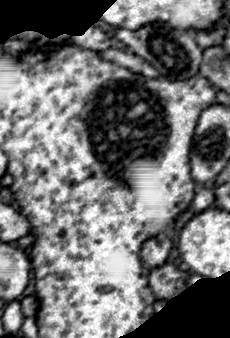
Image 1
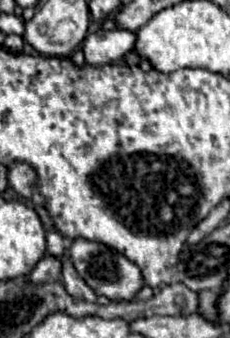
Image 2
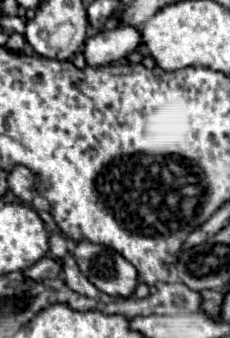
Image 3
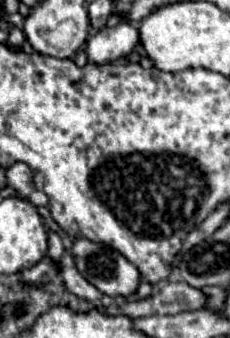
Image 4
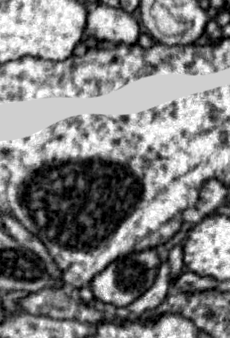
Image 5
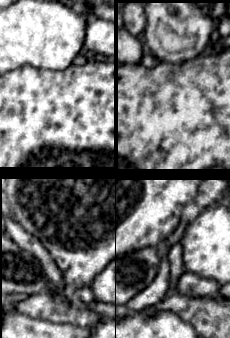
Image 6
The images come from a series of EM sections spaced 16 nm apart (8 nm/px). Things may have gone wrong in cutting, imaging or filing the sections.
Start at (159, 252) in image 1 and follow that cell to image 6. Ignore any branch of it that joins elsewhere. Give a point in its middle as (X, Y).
(214, 188)

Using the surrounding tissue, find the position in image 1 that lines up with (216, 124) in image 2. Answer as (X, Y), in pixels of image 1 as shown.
(35, 92)

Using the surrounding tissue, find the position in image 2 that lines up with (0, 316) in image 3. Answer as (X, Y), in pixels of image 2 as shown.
(2, 324)

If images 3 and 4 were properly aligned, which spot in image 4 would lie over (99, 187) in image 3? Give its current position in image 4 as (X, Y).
(96, 184)

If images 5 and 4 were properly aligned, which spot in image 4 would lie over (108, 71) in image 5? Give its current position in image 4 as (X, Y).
(119, 84)

